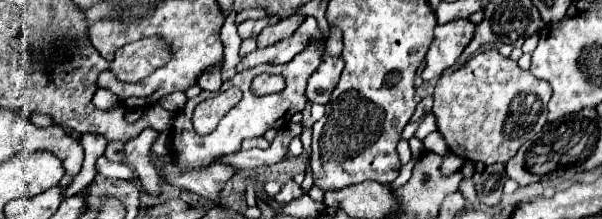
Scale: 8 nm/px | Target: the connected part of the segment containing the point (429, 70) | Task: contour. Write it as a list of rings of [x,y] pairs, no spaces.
[[[454,19],[450,23],[438,25],[434,31],[434,41],[426,53],[422,79],[430,81],[432,77],[438,77],[444,69],[452,67],[466,45],[472,41],[474,29],[476,23],[472,23],[470,19]]]

